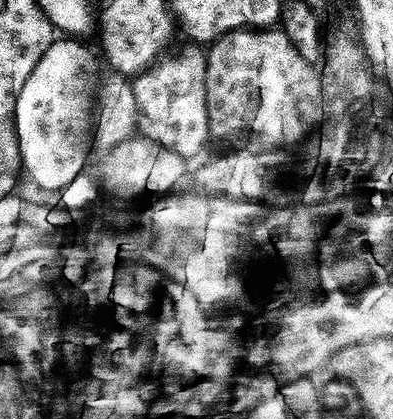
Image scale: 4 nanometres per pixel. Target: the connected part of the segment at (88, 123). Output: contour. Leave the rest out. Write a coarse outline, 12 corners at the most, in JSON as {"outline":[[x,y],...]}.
{"outline":[[56,39],[22,83],[23,172],[52,195],[85,172],[96,65]]}

